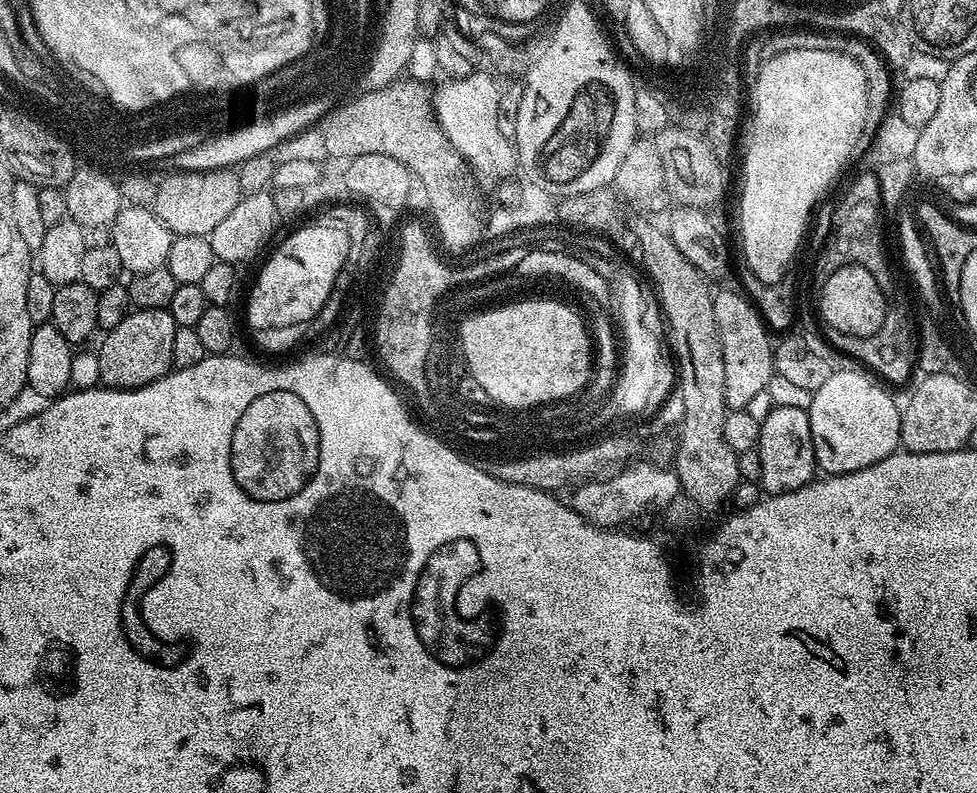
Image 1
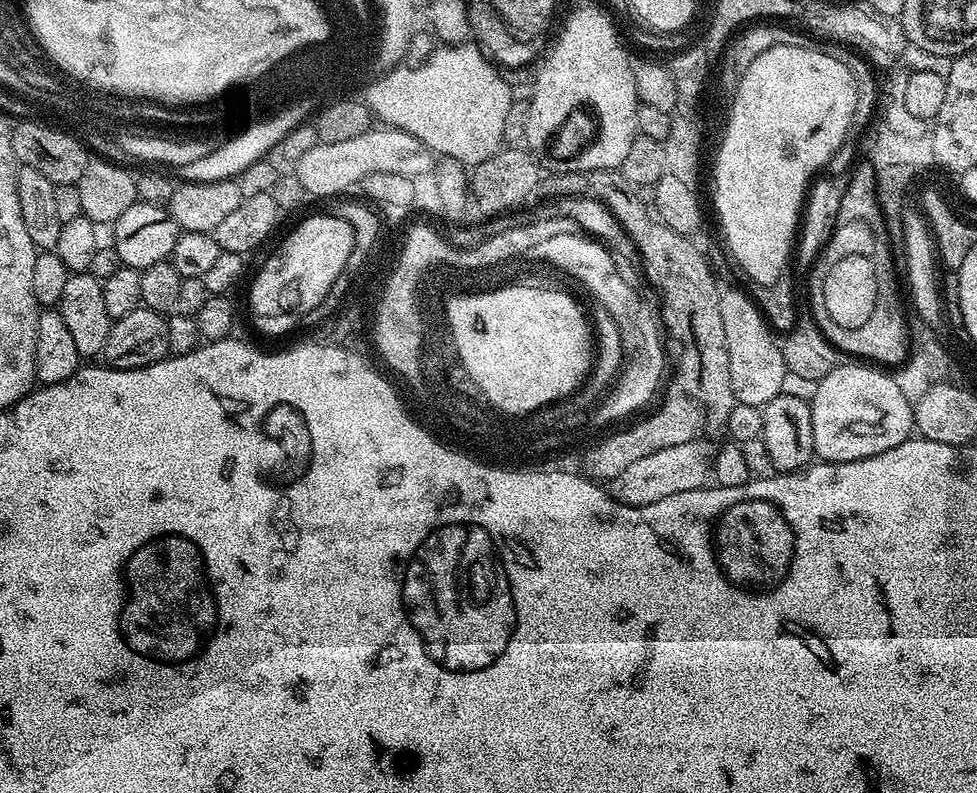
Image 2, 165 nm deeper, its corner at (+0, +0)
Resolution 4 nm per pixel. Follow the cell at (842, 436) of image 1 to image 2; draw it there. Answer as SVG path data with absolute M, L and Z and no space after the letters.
M844 362L816 385L816 393L810 401L812 405L812 425L814 426L815 455L821 461L841 464L851 460L870 458L882 454L902 442L906 442L914 432L914 404L907 400L895 384L891 375L876 366L864 362Z

